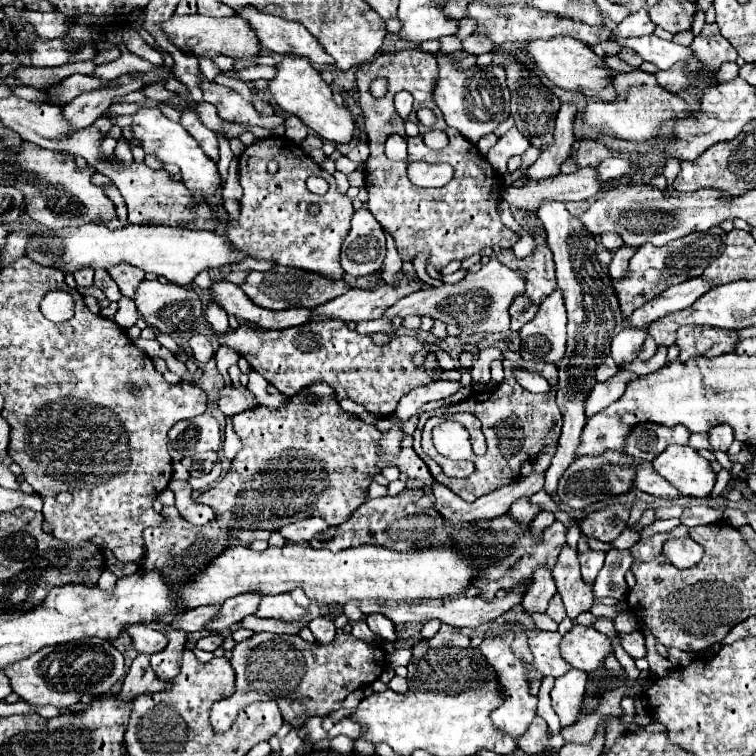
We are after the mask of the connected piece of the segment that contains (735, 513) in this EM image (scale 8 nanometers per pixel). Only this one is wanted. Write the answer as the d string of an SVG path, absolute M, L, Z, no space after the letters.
M727 509L723 514L724 523L736 529L747 524L746 516L743 512L737 509Z

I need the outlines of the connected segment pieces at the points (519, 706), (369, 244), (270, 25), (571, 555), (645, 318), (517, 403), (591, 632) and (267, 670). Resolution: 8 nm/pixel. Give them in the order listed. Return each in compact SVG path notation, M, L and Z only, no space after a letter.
M500 635L500 637L486 637L484 641L482 641L482 645L480 645L480 651L482 651L482 655L486 657L486 661L496 669L496 673L498 673L498 681L500 681L500 685L506 689L506 693L508 693L508 697L504 699L504 703L496 709L496 711L492 711L492 721L494 721L494 725L502 731L502 733L506 733L506 735L510 735L514 741L518 741L520 739L520 735L524 735L524 731L528 729L528 725L532 723L532 719L536 717L536 697L532 697L530 693L528 693L528 681L526 681L526 669L524 669L524 665L522 665L522 661L518 659L518 657L514 657L514 653L512 653L512 649L510 649L510 643L512 643L512 635Z
M356 211L352 229L342 243L342 269L354 277L372 277L382 273L386 257L386 237L370 211Z
M246 7L238 13L242 19L250 23L250 27L258 33L258 39L264 49L280 53L280 55L296 55L304 57L310 63L318 65L334 65L332 57L312 39L312 33L296 21L284 21L280 17L260 13L254 7Z
M568 545L562 549L558 563L552 569L558 593L562 595L568 617L574 621L580 613L590 611L594 605L594 591L590 583L584 583L580 575L578 553Z
M694 277L694 279L688 279L686 283L672 285L662 295L658 295L652 301L648 301L644 307L636 309L628 317L628 321L634 327L642 327L642 325L648 327L652 321L656 321L656 319L660 319L660 317L664 317L668 313L674 313L674 311L680 311L680 309L690 307L708 289L710 287L708 287L708 281L704 277Z
M504 369L504 381L490 393L490 391L482 391L482 393L474 393L470 395L466 401L460 401L456 405L448 405L446 411L448 413L458 413L458 411L468 411L472 415L476 415L482 423L484 435L486 435L486 445L488 451L482 457L474 457L474 473L468 479L452 479L446 477L444 471L440 469L440 465L428 457L421 447L421 434L426 421L436 415L442 414L442 409L423 413L419 418L417 429L413 434L413 449L417 455L428 465L432 477L436 481L440 481L442 485L446 485L448 489L452 489L458 497L462 497L464 501L476 501L482 495L488 495L504 485L516 483L520 479L520 463L522 461L532 461L536 459L536 455L540 453L542 447L556 443L556 439L560 439L560 409L556 407L556 399L552 393L542 393L542 395L534 395L530 391L526 391L524 387L518 385L518 381L512 375L514 369Z
M574 625L560 643L562 657L576 669L592 673L602 667L606 655L612 651L610 639L600 631L584 625Z
M256 633L250 639L238 643L232 649L232 667L236 671L236 693L232 697L226 697L222 701L216 701L212 705L212 713L210 713L210 723L214 727L214 731L222 733L228 731L228 727L232 725L232 721L236 719L238 711L244 709L246 705L254 703L254 701L264 701L264 699L274 699L280 705L282 717L288 723L294 723L296 727L304 725L304 719L298 717L328 717L330 713L338 711L342 707L342 701L356 691L362 685L370 685L374 683L380 673L384 671L384 663L386 663L386 653L378 647L378 645L370 645L364 643L360 639L356 639L352 633L338 633L336 639L332 643L306 643L302 641L298 635L278 635L278 633Z

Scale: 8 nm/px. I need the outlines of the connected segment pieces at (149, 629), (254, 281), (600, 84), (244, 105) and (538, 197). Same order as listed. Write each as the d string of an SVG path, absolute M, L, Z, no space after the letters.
M130 625L126 633L132 637L138 653L160 653L168 645L166 635L152 625Z
M276 265L270 271L258 273L252 271L246 279L246 283L242 285L244 293L260 307L264 309L272 309L272 311L284 311L284 309L294 309L294 307L318 307L334 297L340 297L344 291L348 291L344 281L330 281L322 275L310 273L310 271L302 271L296 267L284 267L284 265Z
M554 37L550 41L532 41L526 49L530 57L538 63L542 73L558 87L570 91L582 91L586 97L596 99L616 99L616 89L612 87L612 75L616 75L602 57L598 57L586 43L572 37Z
M202 73L198 75L198 81L200 81L200 89L204 91L204 101L212 103L218 109L220 119L224 119L224 121L258 125L264 129L274 129L274 127L284 123L282 115L276 115L276 113L274 115L260 115L260 113L256 113L252 103L248 103L242 95L238 95L230 87L208 81Z
M592 167L578 169L570 175L556 175L540 181L530 181L524 187L506 187L504 199L514 209L538 211L544 201L582 201L600 193L602 183Z

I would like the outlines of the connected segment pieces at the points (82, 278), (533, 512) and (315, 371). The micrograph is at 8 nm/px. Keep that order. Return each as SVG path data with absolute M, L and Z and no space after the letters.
M86 267L86 269L80 269L74 273L74 279L78 283L78 287L90 287L92 285L92 277L94 277L94 269L92 267Z
M524 497L524 499L516 499L512 503L512 507L508 509L508 517L516 519L520 523L532 523L536 519L536 515L542 511L544 509L540 505L534 505L534 503L530 503L528 497Z
M310 321L288 329L254 329L240 325L238 329L228 329L224 335L214 335L220 345L228 345L244 355L252 369L282 395L292 397L310 383L326 381L334 387L339 402L343 399L356 401L378 417L392 415L400 397L432 381L422 367L412 363L412 355L422 347L416 337L398 335L388 345L378 347L368 335L348 329L344 321Z

